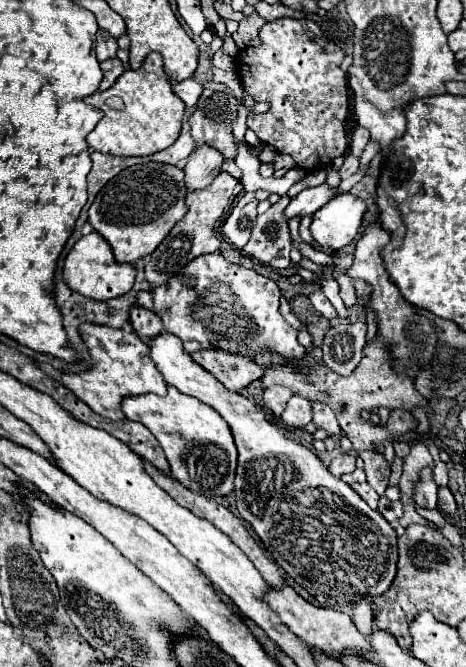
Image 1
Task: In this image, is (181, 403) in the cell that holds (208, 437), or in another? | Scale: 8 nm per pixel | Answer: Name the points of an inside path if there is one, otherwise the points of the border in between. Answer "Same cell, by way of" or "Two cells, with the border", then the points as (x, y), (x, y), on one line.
Same cell, by way of (197, 421)

